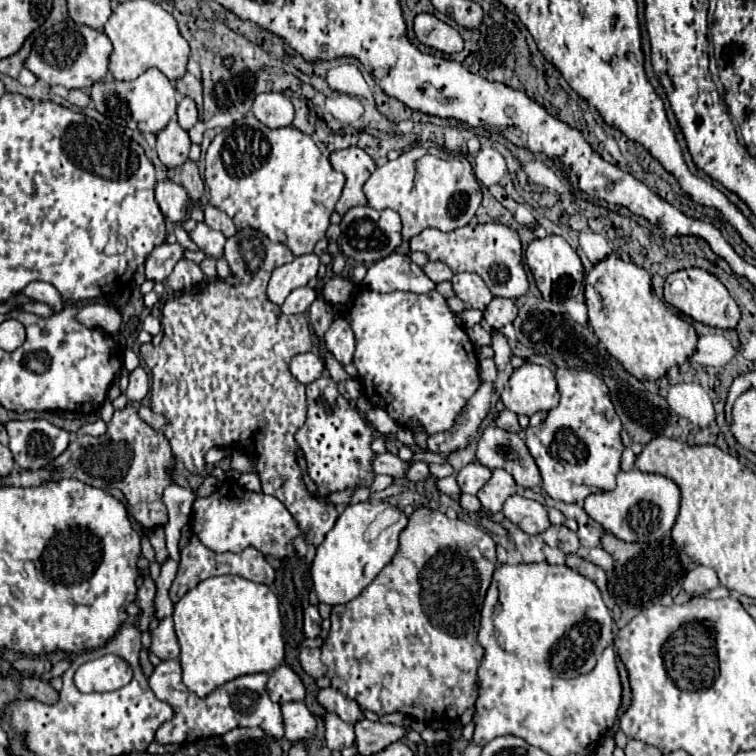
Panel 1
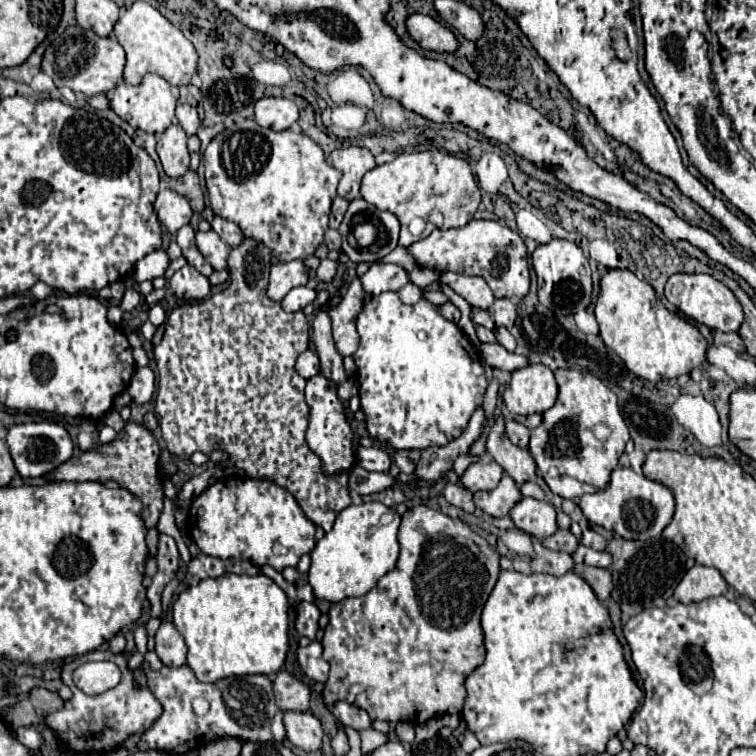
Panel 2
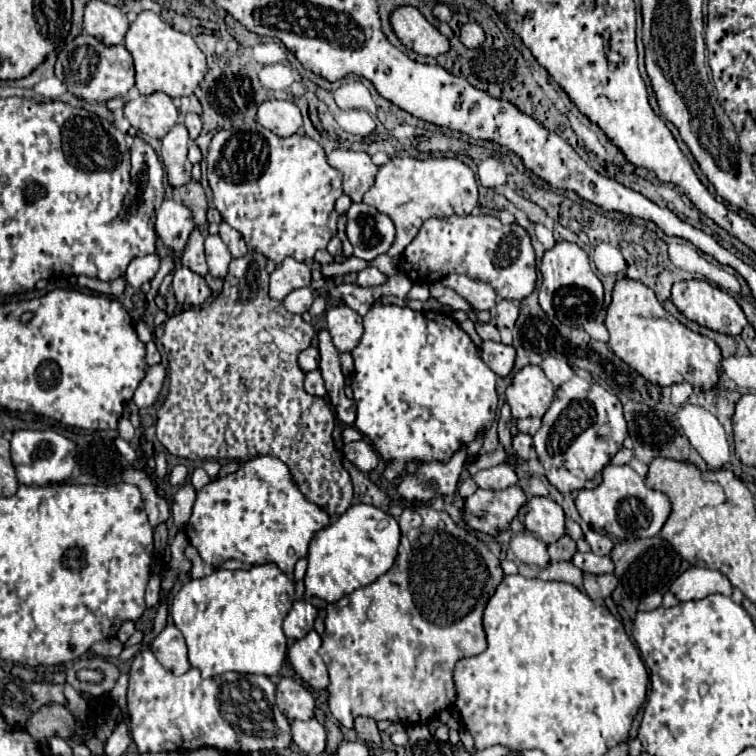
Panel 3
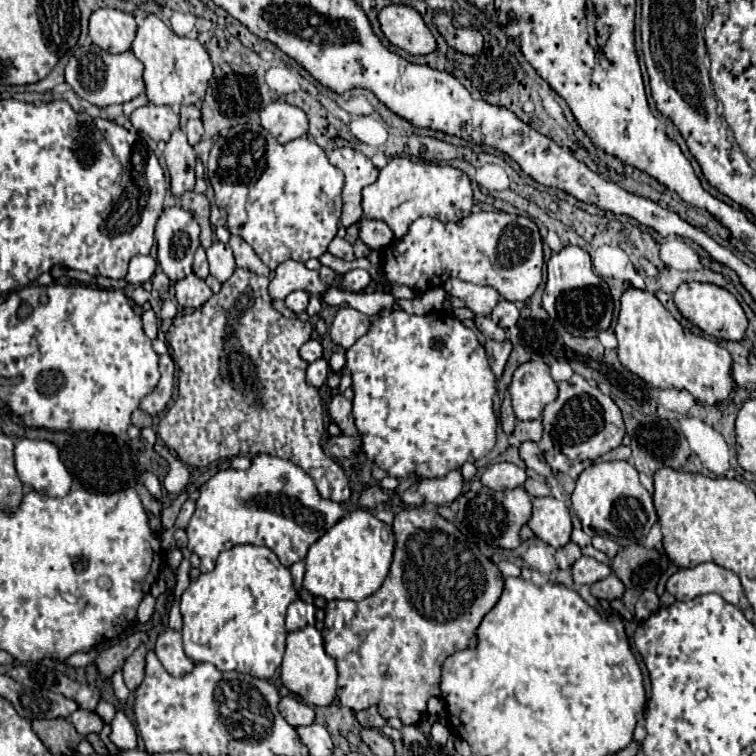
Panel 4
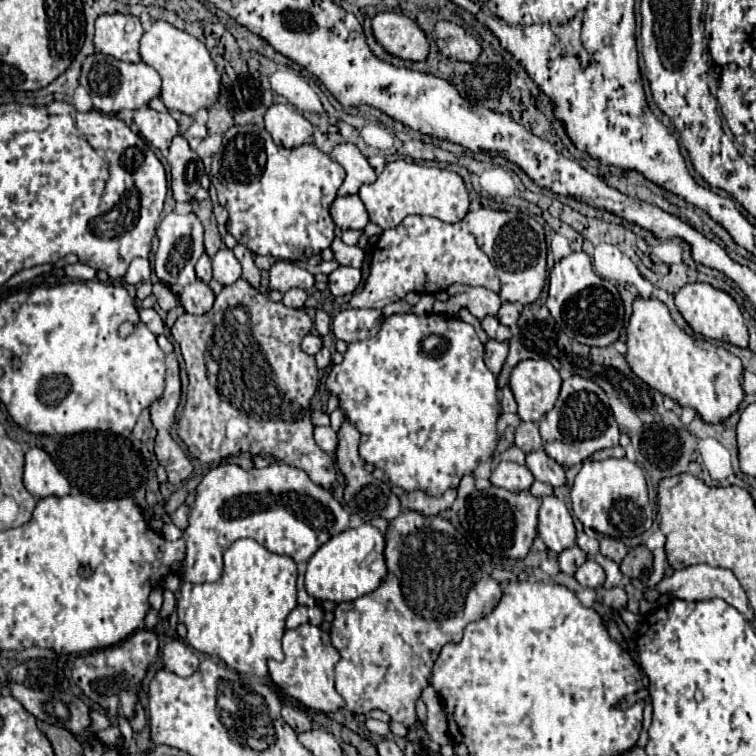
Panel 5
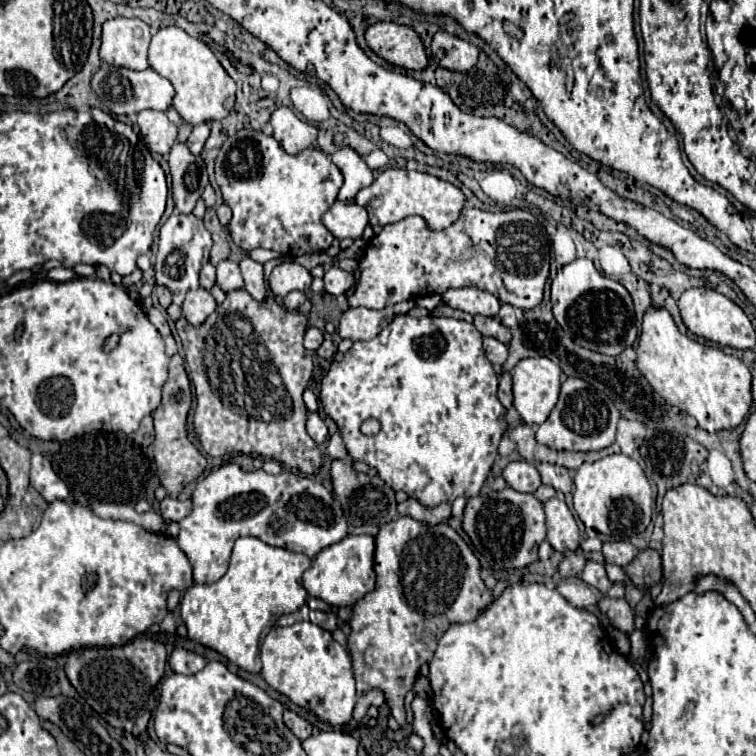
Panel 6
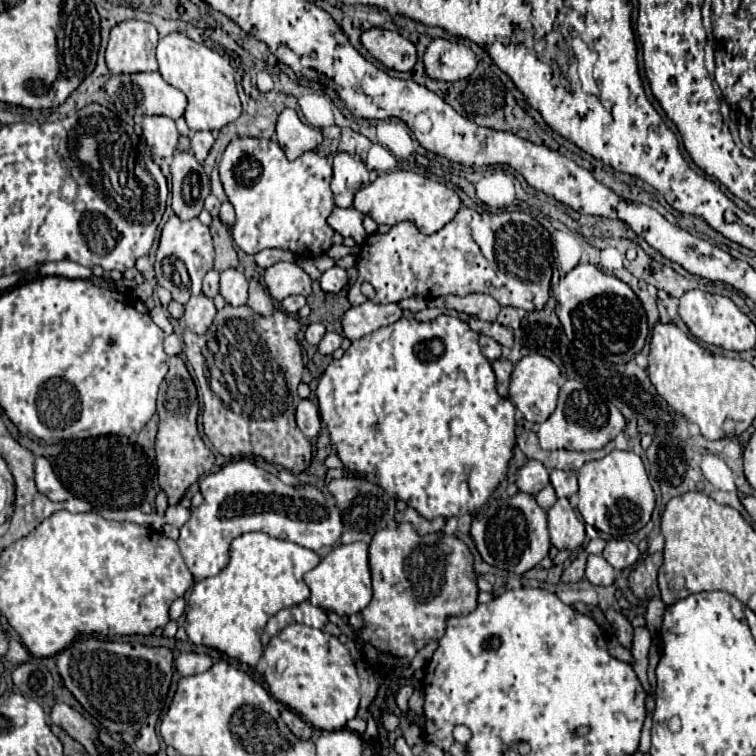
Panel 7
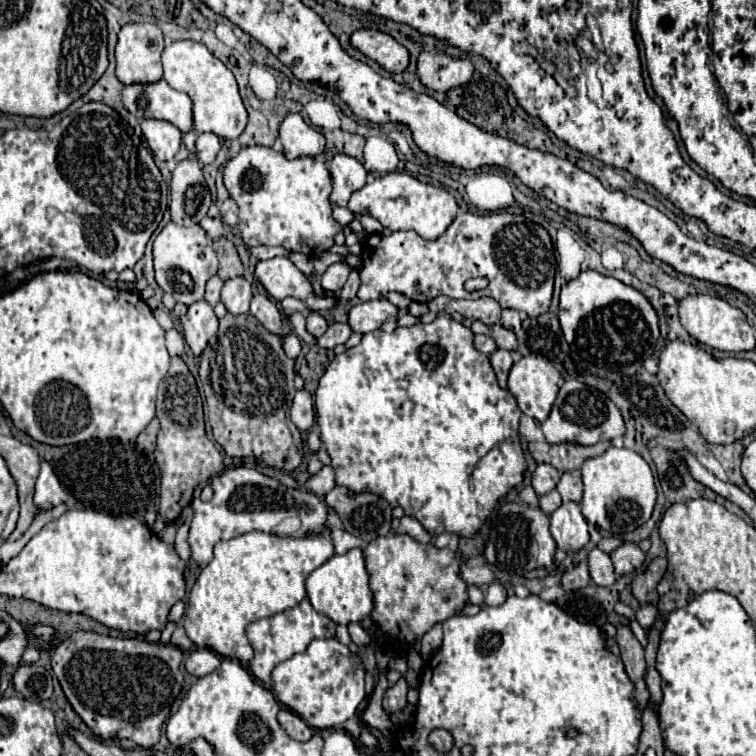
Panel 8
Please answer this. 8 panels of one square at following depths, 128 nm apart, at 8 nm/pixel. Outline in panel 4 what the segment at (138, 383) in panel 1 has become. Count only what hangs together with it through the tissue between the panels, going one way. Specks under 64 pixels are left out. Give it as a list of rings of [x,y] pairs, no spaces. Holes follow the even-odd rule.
[[[170,354],[160,356],[160,372],[162,378],[158,382],[158,386],[154,388],[154,392],[150,396],[146,396],[140,404],[140,408],[144,412],[148,412],[150,416],[156,416],[160,412],[166,410],[168,402],[172,400],[172,388],[174,388],[174,360],[170,358]]]

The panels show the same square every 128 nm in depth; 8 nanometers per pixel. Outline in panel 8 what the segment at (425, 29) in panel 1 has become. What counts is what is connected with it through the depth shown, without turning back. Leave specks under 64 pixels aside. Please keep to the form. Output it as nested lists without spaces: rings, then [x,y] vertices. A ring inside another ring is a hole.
[[[356,30],[350,36],[350,44],[370,60],[378,62],[390,74],[404,72],[408,66],[408,50],[384,32]]]

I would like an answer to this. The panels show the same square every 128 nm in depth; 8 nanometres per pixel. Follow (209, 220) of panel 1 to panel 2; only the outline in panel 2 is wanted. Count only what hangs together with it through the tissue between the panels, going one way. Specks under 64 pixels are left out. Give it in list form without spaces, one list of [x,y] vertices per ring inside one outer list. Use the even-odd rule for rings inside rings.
[[[216,216],[216,218],[212,220],[212,228],[214,228],[214,232],[216,232],[228,246],[232,246],[232,248],[236,248],[236,246],[244,240],[244,234],[240,232],[240,228],[238,228],[234,222],[228,222],[228,220],[220,218],[220,216]]]

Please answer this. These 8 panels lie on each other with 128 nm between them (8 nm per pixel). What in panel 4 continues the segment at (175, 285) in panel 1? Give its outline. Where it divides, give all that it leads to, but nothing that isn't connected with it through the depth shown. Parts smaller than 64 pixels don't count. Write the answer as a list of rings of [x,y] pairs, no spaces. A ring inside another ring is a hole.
[[[194,274],[176,282],[176,300],[184,308],[200,308],[210,296],[212,290],[208,288],[208,284]]]

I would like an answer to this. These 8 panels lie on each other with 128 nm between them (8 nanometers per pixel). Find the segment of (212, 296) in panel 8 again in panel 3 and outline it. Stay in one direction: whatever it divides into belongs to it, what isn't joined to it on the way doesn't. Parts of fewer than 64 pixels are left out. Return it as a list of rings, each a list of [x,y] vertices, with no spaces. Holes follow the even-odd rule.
[[[196,228],[188,240],[188,246],[184,250],[182,256],[182,266],[192,268],[192,272],[206,276],[208,274],[208,266],[206,266],[206,258],[204,258],[204,236],[200,234],[200,230]]]

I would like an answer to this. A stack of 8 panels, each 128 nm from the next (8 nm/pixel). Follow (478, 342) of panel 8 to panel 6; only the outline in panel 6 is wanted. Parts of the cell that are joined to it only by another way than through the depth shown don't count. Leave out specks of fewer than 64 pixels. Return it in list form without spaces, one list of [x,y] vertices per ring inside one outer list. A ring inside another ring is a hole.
[[[484,338],[484,350],[486,350],[486,356],[488,356],[488,360],[494,364],[494,366],[502,366],[504,364],[504,360],[506,360],[506,356],[508,356],[508,348],[502,344],[502,342],[498,342],[496,338]]]

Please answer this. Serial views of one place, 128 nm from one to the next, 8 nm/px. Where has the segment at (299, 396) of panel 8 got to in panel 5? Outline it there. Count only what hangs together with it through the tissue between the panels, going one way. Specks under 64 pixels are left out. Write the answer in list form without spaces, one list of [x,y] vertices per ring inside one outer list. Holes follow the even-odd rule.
[[[314,426],[314,440],[324,452],[334,452],[338,446],[338,436],[330,426]]]

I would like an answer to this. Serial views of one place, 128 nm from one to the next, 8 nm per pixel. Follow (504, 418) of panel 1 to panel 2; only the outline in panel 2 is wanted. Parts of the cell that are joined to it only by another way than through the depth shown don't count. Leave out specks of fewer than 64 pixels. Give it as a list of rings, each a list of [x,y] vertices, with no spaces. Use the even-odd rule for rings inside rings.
[[[506,420],[506,434],[512,440],[512,444],[520,446],[520,448],[528,448],[530,442],[530,430],[514,420]]]

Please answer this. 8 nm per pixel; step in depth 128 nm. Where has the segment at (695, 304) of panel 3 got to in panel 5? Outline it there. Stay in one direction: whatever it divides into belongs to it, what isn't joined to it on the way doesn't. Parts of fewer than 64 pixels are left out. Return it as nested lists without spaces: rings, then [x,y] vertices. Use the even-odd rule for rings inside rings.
[[[686,284],[678,294],[676,294],[676,308],[684,316],[684,320],[690,324],[690,328],[696,334],[702,334],[712,340],[736,344],[740,348],[748,346],[748,330],[744,324],[744,316],[738,308],[738,304],[722,290],[712,288],[710,284]]]

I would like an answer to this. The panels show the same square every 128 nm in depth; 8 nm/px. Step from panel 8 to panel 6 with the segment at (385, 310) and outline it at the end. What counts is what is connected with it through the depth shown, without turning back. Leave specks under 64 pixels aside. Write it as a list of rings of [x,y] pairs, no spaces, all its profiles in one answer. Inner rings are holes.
[[[348,308],[338,326],[340,338],[348,340],[370,340],[380,332],[384,314],[380,310],[370,310],[370,308]]]

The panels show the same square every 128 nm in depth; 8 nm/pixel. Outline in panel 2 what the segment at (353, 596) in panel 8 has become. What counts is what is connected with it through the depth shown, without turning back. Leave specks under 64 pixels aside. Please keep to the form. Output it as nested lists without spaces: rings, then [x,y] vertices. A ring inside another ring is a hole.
[[[364,502],[358,506],[344,508],[332,530],[324,534],[310,552],[312,566],[308,570],[308,582],[314,590],[316,598],[328,602],[340,602],[350,596],[364,596],[386,572],[396,566],[398,560],[398,526],[400,516],[392,512],[390,524],[380,524],[380,516],[386,514],[388,508],[380,502]],[[374,528],[374,532],[372,532]]]

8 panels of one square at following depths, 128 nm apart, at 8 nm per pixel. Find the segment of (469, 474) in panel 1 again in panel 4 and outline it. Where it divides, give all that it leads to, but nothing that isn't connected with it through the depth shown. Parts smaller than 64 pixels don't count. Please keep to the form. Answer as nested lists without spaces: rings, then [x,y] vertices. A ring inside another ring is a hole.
[[[498,462],[492,464],[488,470],[484,470],[484,474],[480,476],[482,484],[492,488],[492,490],[514,490],[518,486],[524,486],[524,482],[528,480],[526,470],[518,468],[516,464],[510,462]]]

